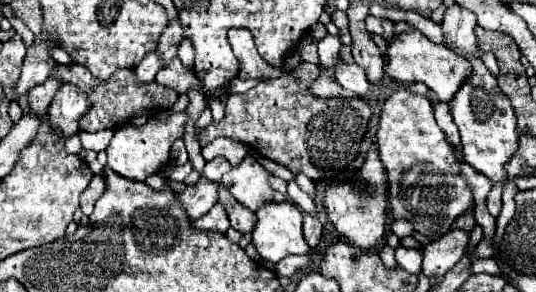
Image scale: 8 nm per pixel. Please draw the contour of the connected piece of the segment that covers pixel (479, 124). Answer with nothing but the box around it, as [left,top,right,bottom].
[449,58,519,184]

